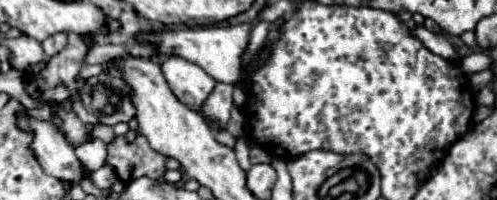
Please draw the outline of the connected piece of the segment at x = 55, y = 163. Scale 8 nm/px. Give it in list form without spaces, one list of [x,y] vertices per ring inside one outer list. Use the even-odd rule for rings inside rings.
[[[25,116],[19,126],[35,132],[31,148],[47,174],[57,176],[67,184],[81,184],[83,178],[89,178],[89,170],[77,160],[73,146],[49,122],[39,122],[31,116]]]

